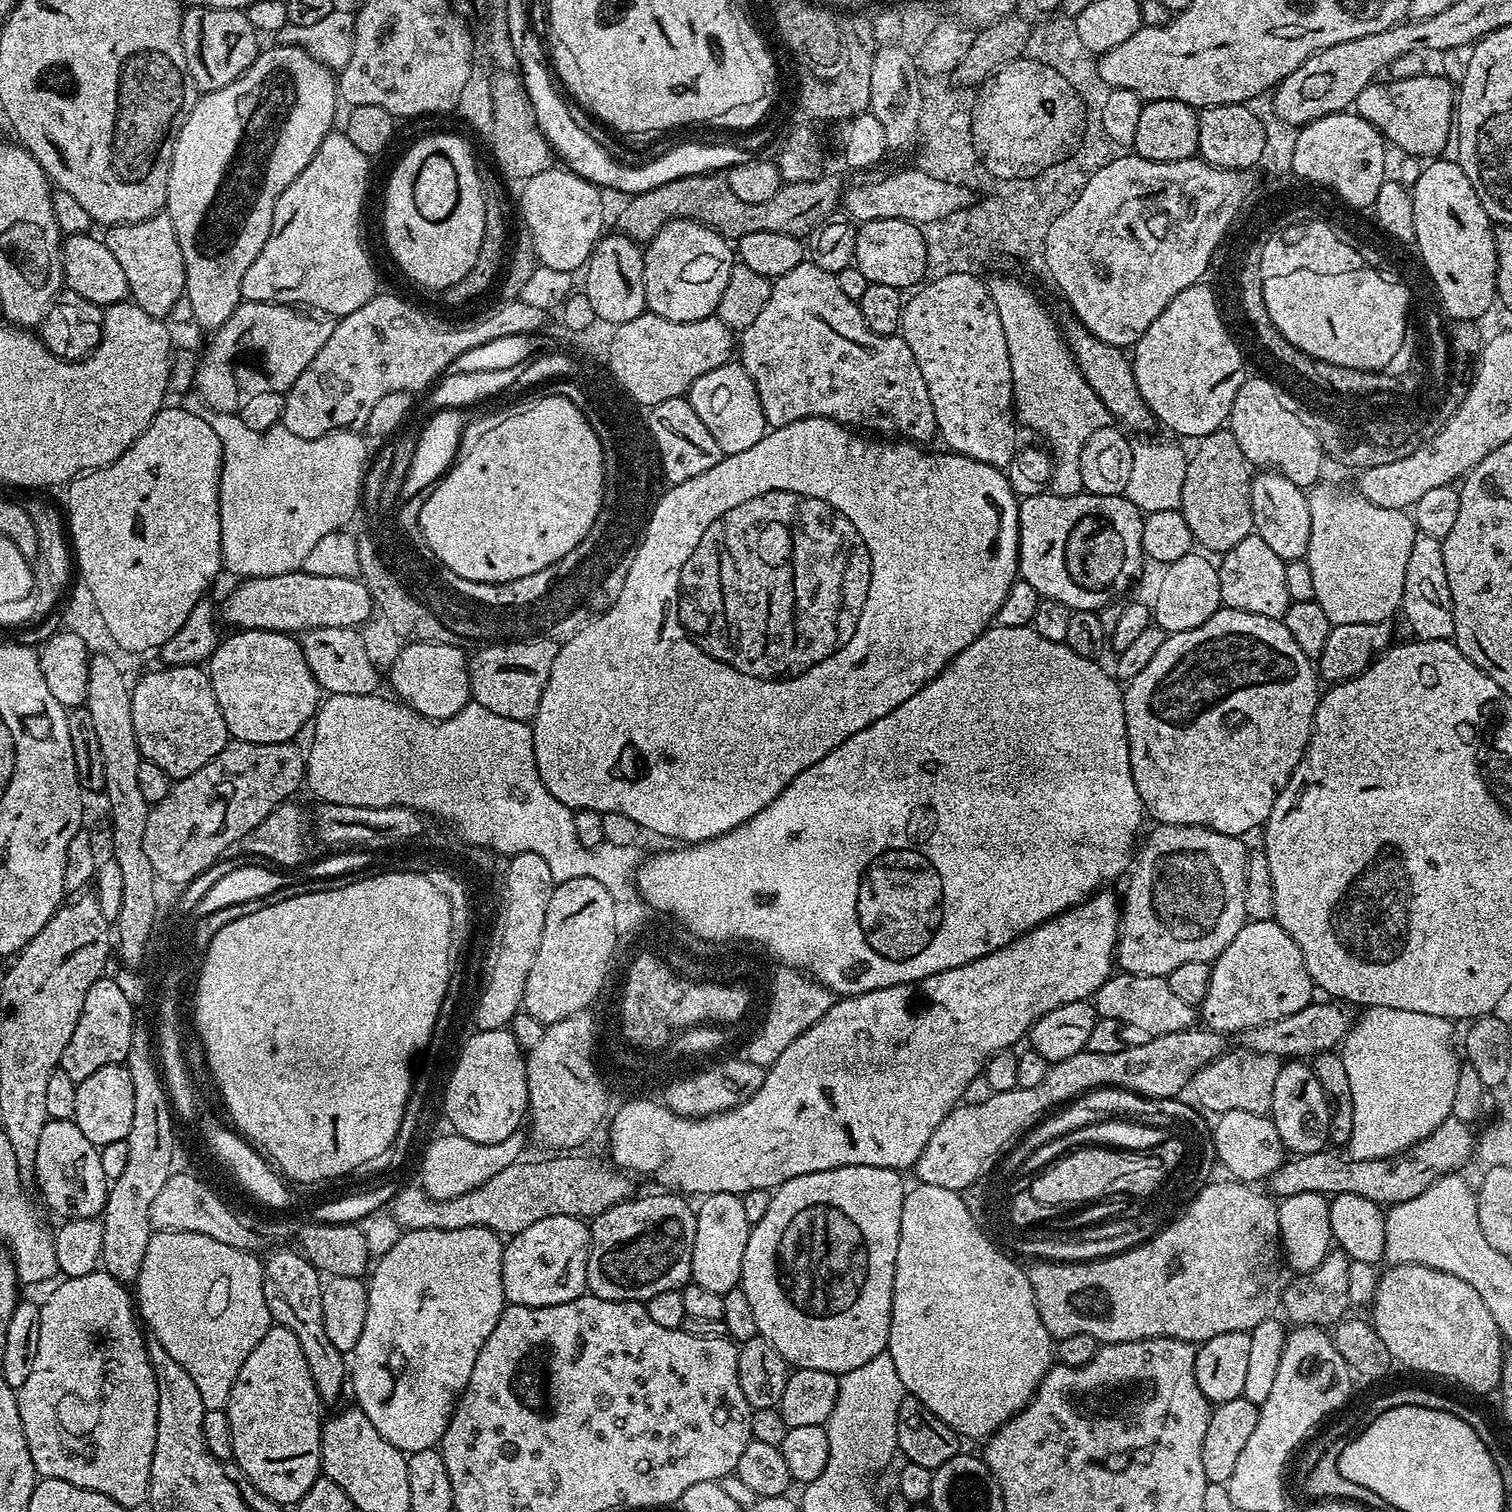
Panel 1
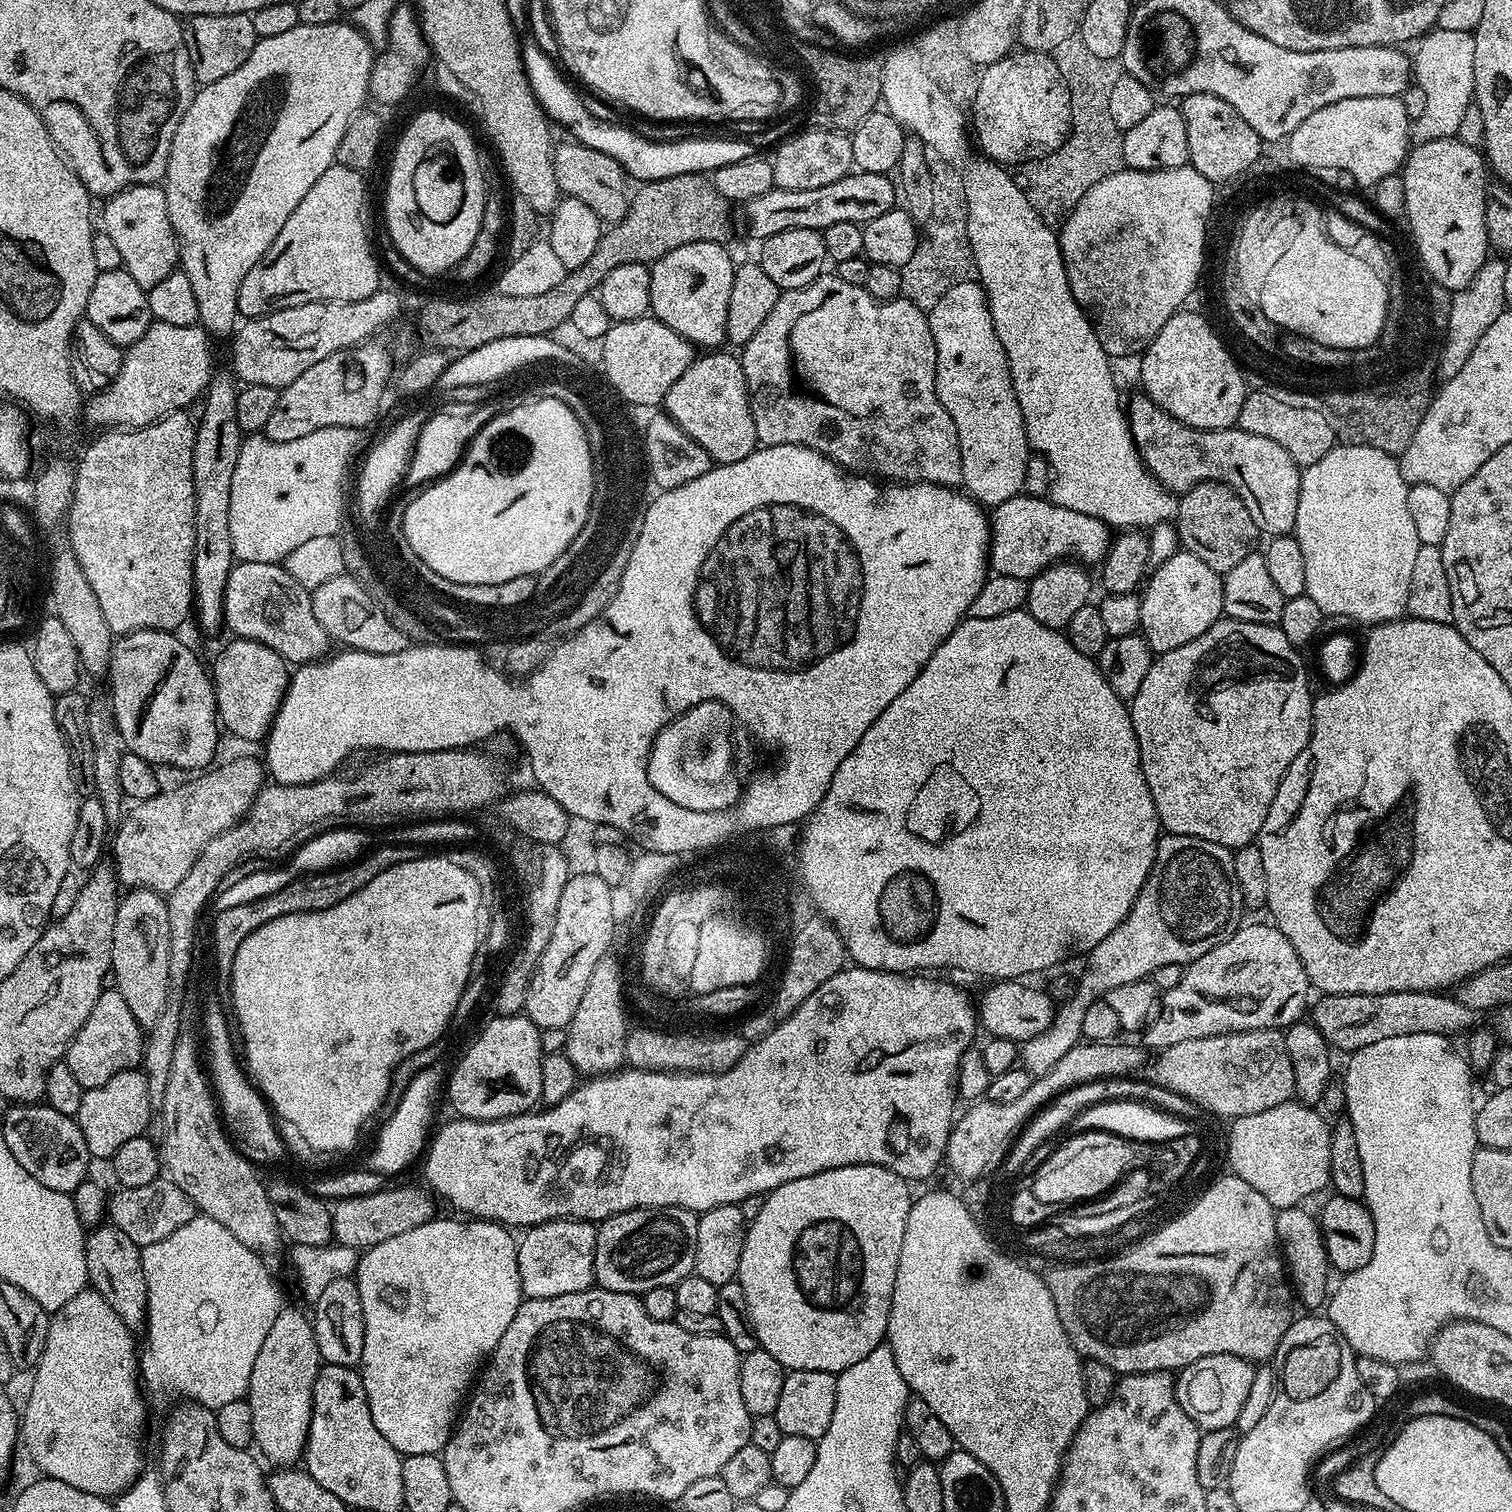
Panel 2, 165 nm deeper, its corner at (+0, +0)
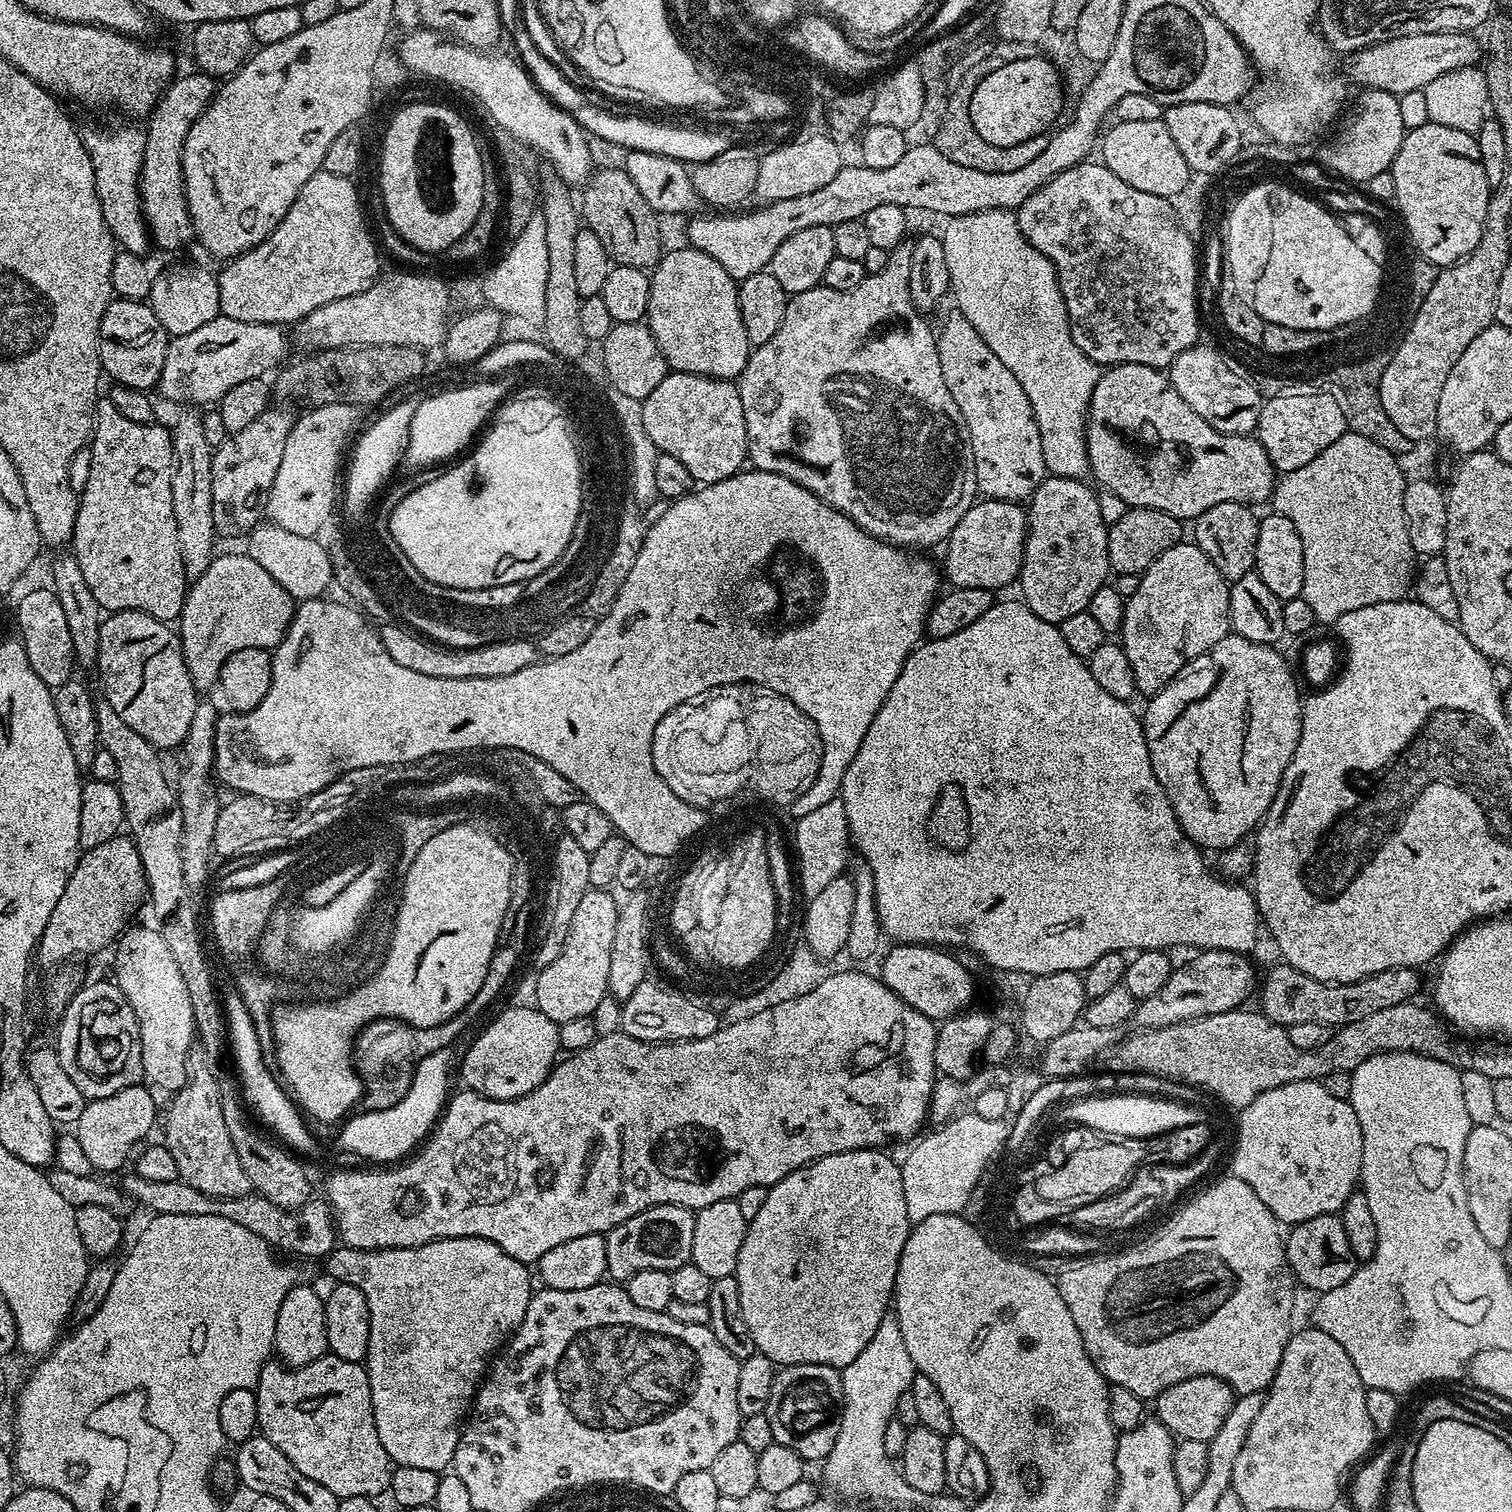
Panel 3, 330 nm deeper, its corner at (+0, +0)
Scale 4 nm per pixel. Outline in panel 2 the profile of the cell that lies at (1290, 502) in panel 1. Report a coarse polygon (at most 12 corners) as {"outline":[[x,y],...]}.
{"outline":[[1127,401],[1169,492],[1219,480],[1265,537],[1295,529],[1302,468],[1239,426],[1192,428]]}

